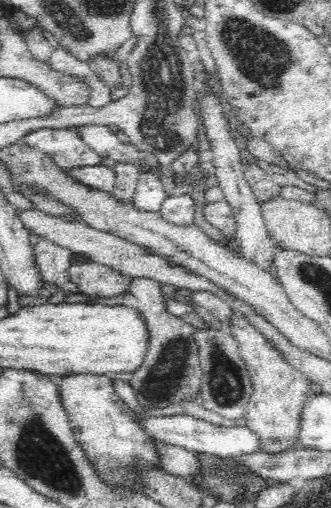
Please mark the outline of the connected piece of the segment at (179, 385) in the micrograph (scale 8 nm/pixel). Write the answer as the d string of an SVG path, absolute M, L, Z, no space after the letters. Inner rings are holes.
M133 277L129 291L137 299L137 309L149 329L149 349L143 365L131 375L136 399L143 407L165 409L169 405L195 401L202 385L202 368L197 342L193 339L194 326L167 309L166 296L160 283L149 277Z

